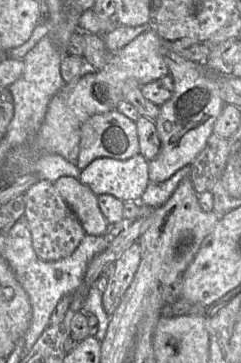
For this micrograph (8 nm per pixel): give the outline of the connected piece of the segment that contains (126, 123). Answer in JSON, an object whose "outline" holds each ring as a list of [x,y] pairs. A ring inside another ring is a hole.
{"outline":[[[116,109],[94,115],[81,127],[79,147],[76,165],[81,170],[99,157],[128,159],[139,153],[136,123]]]}

